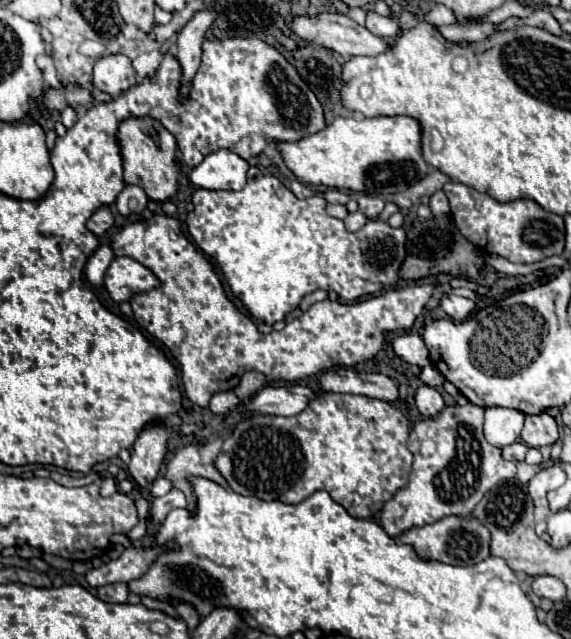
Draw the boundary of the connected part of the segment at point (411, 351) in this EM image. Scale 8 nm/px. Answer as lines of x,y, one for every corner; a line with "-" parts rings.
399,335
397,339
393,339
393,351
395,355
399,355
401,361
409,363
409,365
419,365
425,367
431,363
431,355
427,351
427,345
423,343
421,335

